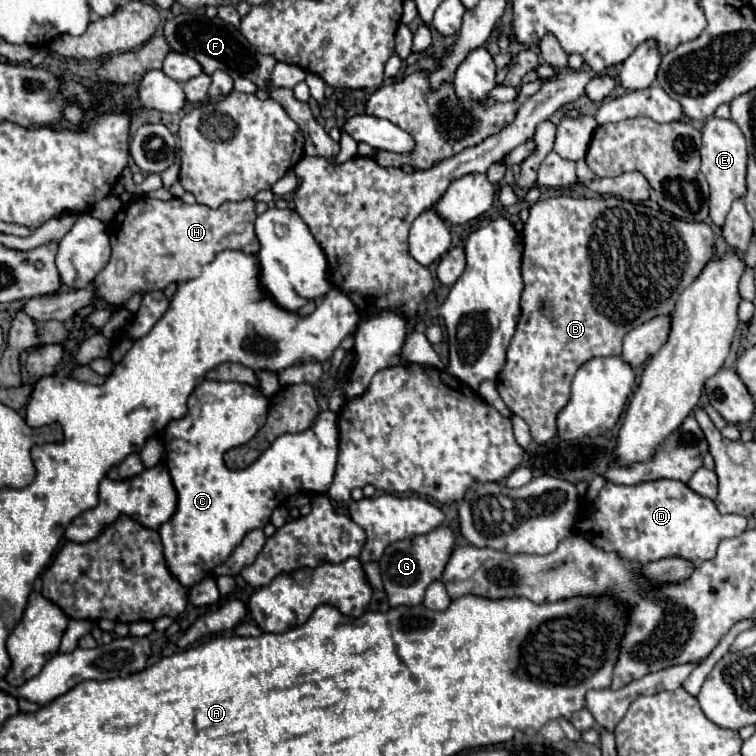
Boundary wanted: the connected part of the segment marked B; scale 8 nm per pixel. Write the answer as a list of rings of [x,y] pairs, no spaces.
[[[556,196],[538,200],[530,206],[530,216],[522,230],[524,238],[524,254],[522,254],[522,280],[524,280],[524,292],[522,292],[522,316],[516,326],[516,334],[510,340],[508,352],[506,352],[506,366],[496,378],[496,388],[500,398],[506,402],[506,406],[520,418],[526,420],[532,432],[532,440],[536,444],[546,444],[556,436],[556,416],[566,406],[570,384],[574,378],[574,372],[588,360],[598,356],[618,356],[622,350],[622,338],[624,334],[638,324],[644,324],[656,316],[668,316],[674,310],[674,304],[682,290],[690,286],[700,270],[706,266],[706,262],[712,258],[712,228],[706,222],[686,222],[672,214],[666,214],[662,210],[652,210],[644,204],[632,204],[628,200],[616,198],[616,196],[594,196],[594,198],[572,198],[572,196]]]

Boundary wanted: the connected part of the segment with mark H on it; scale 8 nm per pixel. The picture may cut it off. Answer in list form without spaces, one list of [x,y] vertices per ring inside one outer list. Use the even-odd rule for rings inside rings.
[[[138,198],[108,224],[112,258],[92,282],[96,296],[108,306],[120,308],[134,294],[164,290],[172,282],[186,282],[200,276],[202,266],[214,260],[218,252],[240,250],[256,254],[260,244],[254,234],[254,220],[254,200],[226,202],[218,208],[210,208],[204,204],[190,206],[180,198]]]

